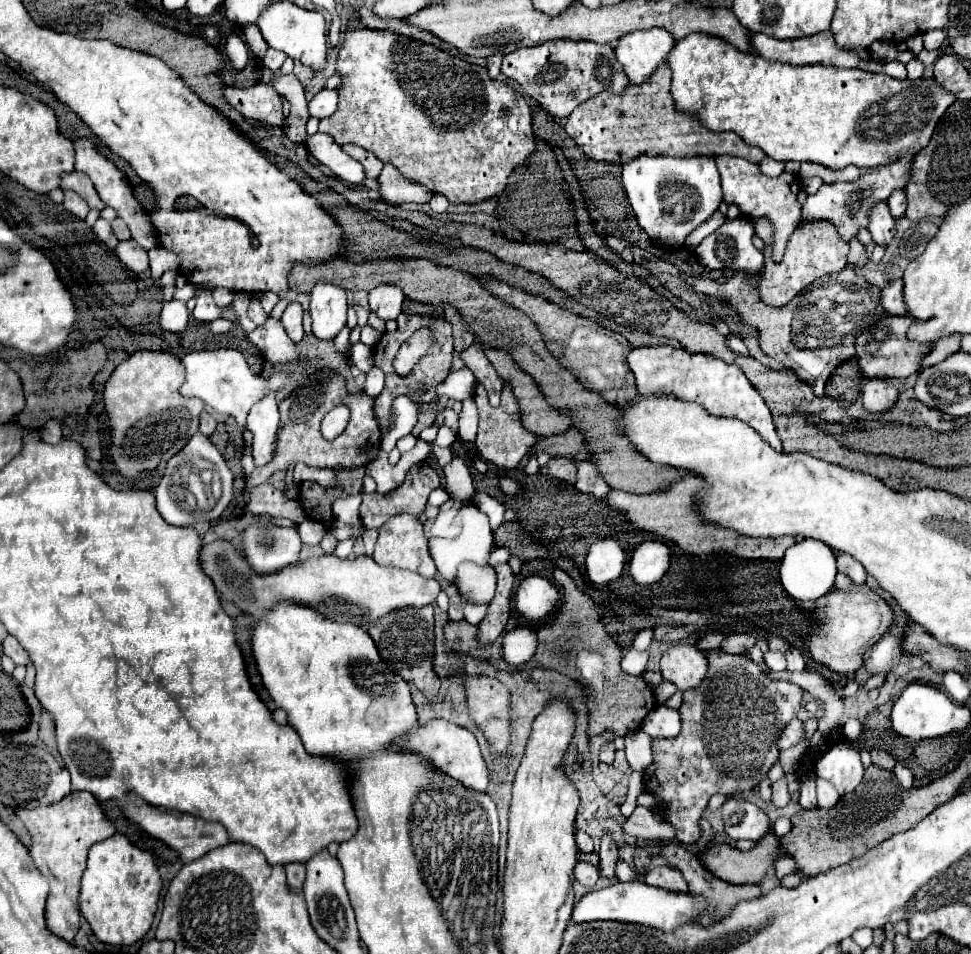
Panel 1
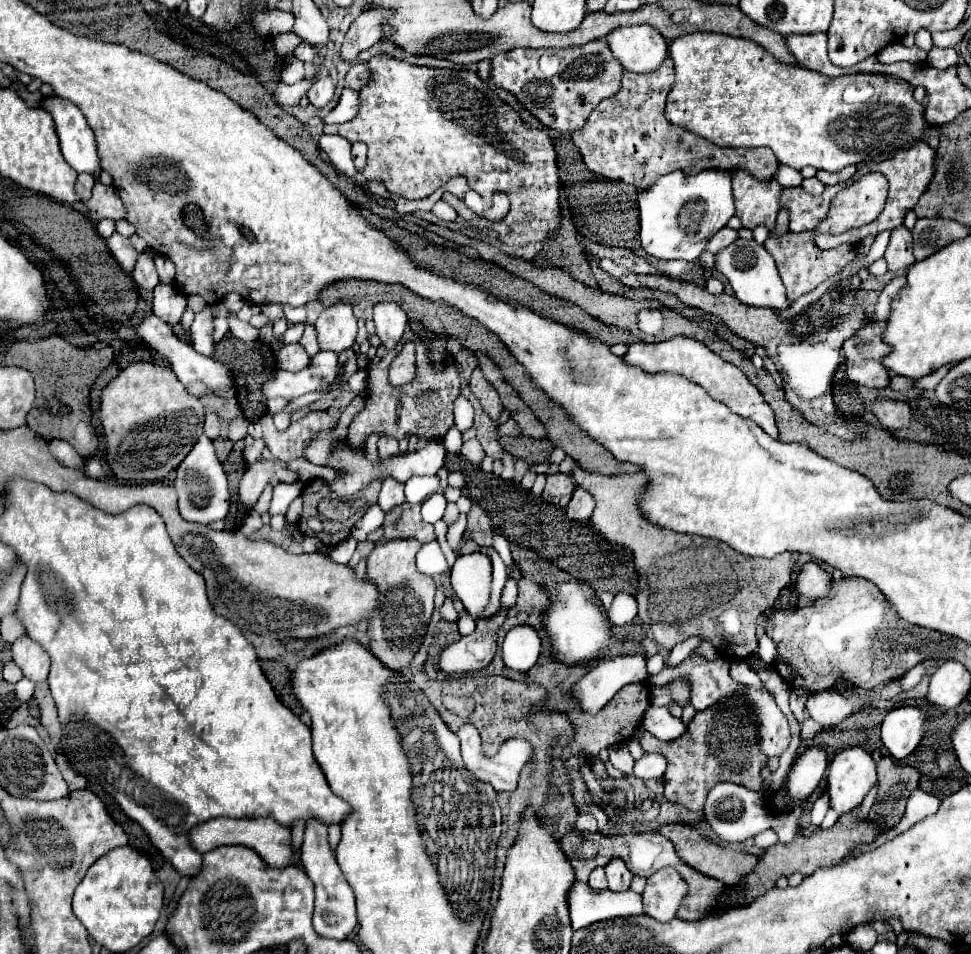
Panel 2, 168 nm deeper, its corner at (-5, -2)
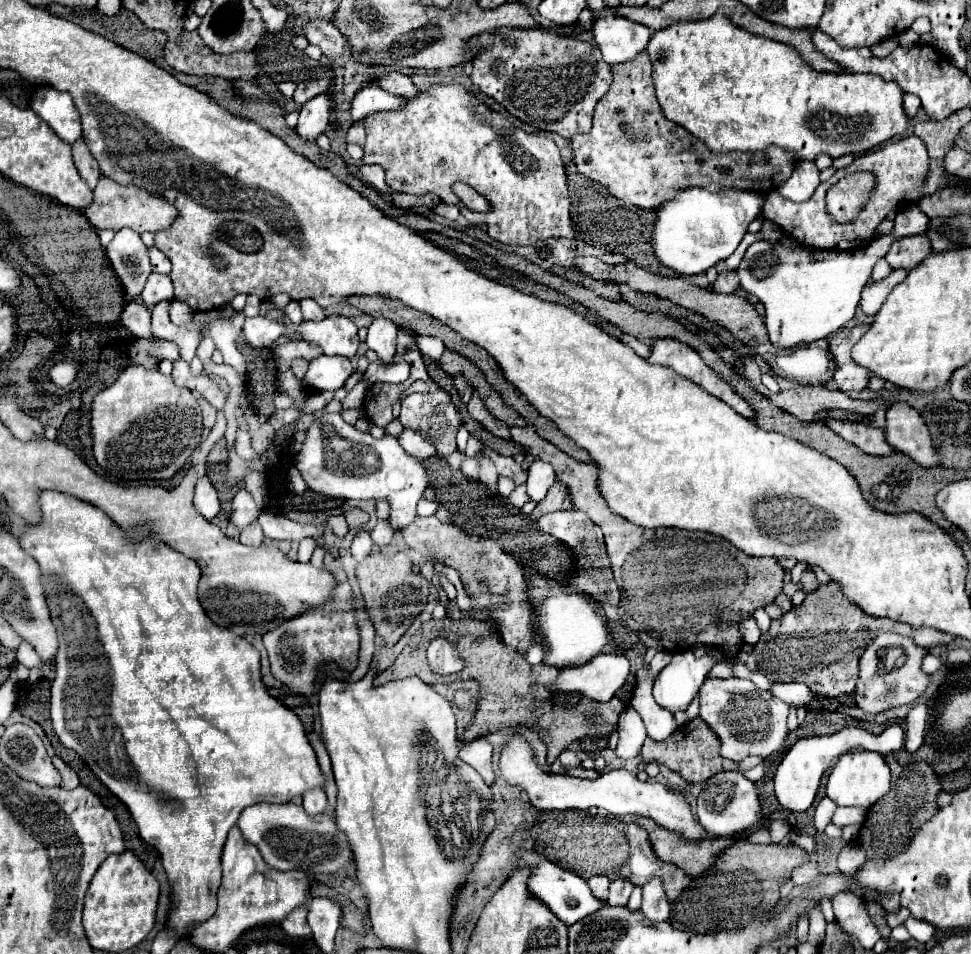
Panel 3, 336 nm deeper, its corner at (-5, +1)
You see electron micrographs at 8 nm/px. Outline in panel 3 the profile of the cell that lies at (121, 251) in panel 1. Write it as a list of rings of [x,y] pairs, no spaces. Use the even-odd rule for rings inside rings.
[[[152,272],[146,280],[146,286],[142,290],[142,300],[148,308],[152,308],[154,304],[158,304],[160,300],[172,300],[174,298],[174,290],[172,290],[172,280],[168,274],[158,274]]]

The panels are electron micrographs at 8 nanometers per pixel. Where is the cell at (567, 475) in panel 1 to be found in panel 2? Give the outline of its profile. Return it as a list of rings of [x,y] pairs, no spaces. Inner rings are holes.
[[[564,473],[548,475],[542,501],[558,505],[558,507],[566,507],[572,499],[572,493],[574,493],[574,481],[570,475],[564,475]]]

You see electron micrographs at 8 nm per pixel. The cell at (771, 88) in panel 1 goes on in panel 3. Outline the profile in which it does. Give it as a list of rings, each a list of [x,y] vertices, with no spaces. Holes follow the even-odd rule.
[[[720,12],[708,20],[680,22],[672,28],[654,32],[646,52],[654,64],[652,76],[664,116],[696,134],[714,152],[764,150],[774,144],[794,152],[798,162],[814,162],[818,154],[840,158],[844,154],[868,152],[906,132],[910,126],[910,118],[902,104],[904,92],[894,80],[880,80],[880,76],[854,72],[816,72],[804,64],[790,46],[734,28]]]

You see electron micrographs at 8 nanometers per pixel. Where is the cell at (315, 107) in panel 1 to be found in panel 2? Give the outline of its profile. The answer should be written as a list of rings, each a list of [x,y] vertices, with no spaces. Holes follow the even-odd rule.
[[[344,89],[340,103],[326,115],[326,123],[346,123],[348,119],[354,119],[360,105],[360,91]]]

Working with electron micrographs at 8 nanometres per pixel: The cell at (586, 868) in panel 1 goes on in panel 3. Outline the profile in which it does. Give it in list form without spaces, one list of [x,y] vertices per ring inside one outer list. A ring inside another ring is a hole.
[[[596,874],[596,876],[592,876],[588,880],[588,886],[590,886],[592,894],[596,898],[600,898],[600,900],[606,900],[608,898],[608,884],[610,884],[610,880],[606,876],[602,876],[602,874]]]

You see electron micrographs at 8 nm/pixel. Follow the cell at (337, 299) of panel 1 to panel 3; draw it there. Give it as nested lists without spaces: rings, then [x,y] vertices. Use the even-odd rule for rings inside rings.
[[[326,316],[318,322],[302,322],[298,326],[298,334],[302,340],[318,344],[328,356],[348,356],[352,358],[358,350],[358,328],[352,318],[346,316]]]

